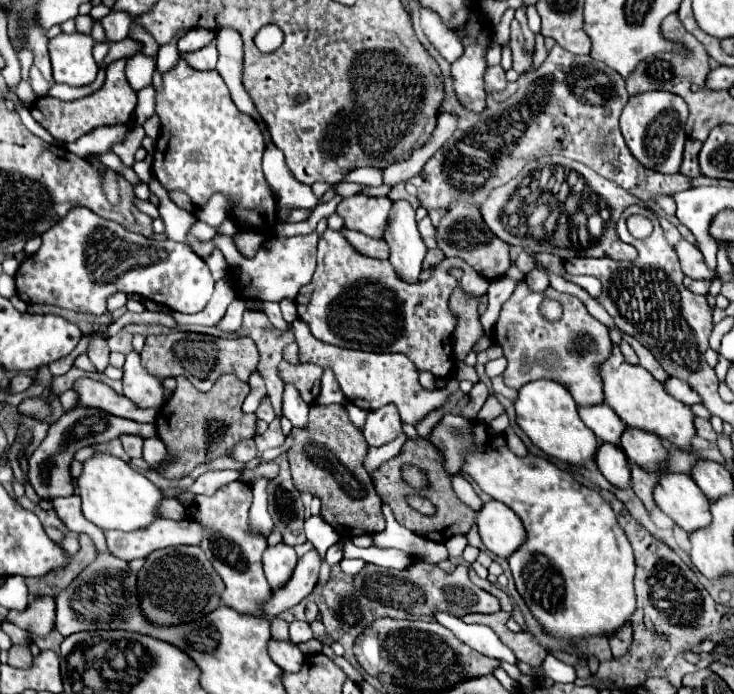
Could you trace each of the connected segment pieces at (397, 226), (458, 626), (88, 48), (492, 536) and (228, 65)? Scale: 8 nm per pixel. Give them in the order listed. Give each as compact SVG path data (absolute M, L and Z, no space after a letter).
M394 200L384 228L384 240L390 246L390 262L410 284L418 282L426 246L416 226L416 212L408 200Z
M436 612L434 618L442 626L450 628L456 634L456 638L460 638L464 644L468 644L476 652L496 658L496 660L510 662L510 664L518 662L516 654L506 644L502 644L502 640L498 638L498 634L492 628L482 626L482 624L464 624L460 618L452 616L450 612Z
M74 32L50 40L54 80L70 86L86 86L96 80L98 64L92 58L92 36Z
M496 500L482 504L476 512L476 526L484 546L496 556L508 558L508 554L512 554L512 550L516 550L516 546L524 540L524 526L520 526L520 518Z
M222 28L218 32L218 50L220 50L220 58L218 58L218 66L216 70L220 72L220 76L224 78L226 86L230 88L232 100L234 104L246 112L248 116L252 116L254 120L262 120L260 114L256 114L254 102L248 96L244 84L242 84L242 64L244 64L244 52L242 52L242 38L234 28Z

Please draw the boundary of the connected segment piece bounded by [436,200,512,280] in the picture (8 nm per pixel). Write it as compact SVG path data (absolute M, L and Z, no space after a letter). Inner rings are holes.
M456 200L448 206L444 218L436 226L436 244L444 252L444 256L458 256L466 264L470 264L482 278L486 280L496 280L506 274L510 268L510 256L508 256L508 244L502 242L488 230L486 222L482 220L480 206L472 204L468 200Z

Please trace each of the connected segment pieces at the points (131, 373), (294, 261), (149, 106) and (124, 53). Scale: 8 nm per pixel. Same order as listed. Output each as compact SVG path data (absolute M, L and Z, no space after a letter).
M136 350L126 356L122 384L124 396L138 408L156 408L162 404L164 386L140 364L140 354Z
M192 234L186 236L188 244L200 258L208 258L214 250L220 250L224 254L224 260L228 262L230 270L238 270L238 294L246 296L246 300L262 300L262 302L280 302L284 298L294 300L300 286L308 284L312 280L312 274L316 270L316 244L318 234L302 234L302 236L274 236L260 244L254 258L246 258L240 254L240 250L234 244L234 238L230 236L216 236L208 242L196 240Z
M150 86L150 88L144 88L138 92L138 106L134 110L132 124L142 126L152 114L154 114L154 94L152 94L152 86Z
M126 38L126 40L122 40L122 42L114 42L112 46L110 46L110 52L106 54L106 58L104 58L104 62L100 64L100 68L106 68L108 64L112 64L114 60L120 60L120 58L130 58L132 54L136 54L140 50L140 44L138 42L134 42L134 40L130 40L130 38Z

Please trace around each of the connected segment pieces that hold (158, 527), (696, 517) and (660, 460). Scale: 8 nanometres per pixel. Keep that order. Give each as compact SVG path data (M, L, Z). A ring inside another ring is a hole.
M156 518L150 526L134 530L134 532L105 531L108 548L112 554L124 560L146 558L150 552L180 546L180 544L200 544L200 526L192 524L192 520L164 520Z
M662 472L656 486L654 486L654 502L658 504L658 508L668 514L682 530L692 532L698 528L708 526L710 522L710 500L702 494L702 490L696 486L696 482L692 482L692 478L688 474L678 474L678 472Z
M626 426L626 430L620 436L620 448L624 450L630 462L638 464L648 472L658 472L666 468L664 462L668 458L668 450L662 448L660 438L652 432Z

